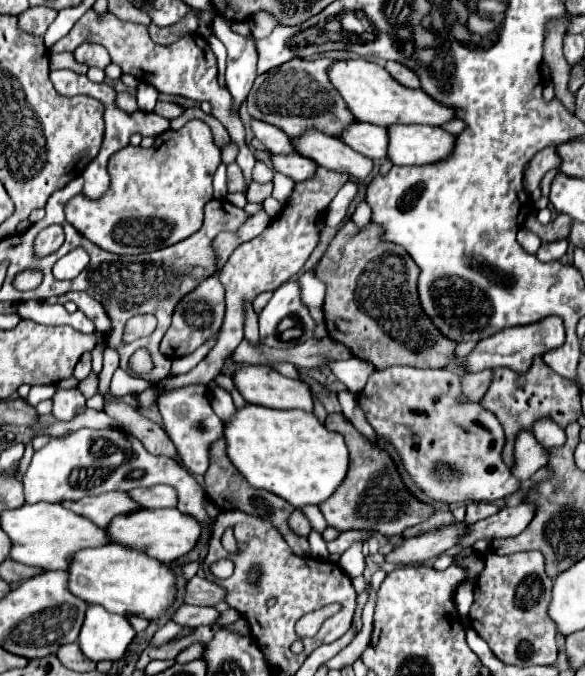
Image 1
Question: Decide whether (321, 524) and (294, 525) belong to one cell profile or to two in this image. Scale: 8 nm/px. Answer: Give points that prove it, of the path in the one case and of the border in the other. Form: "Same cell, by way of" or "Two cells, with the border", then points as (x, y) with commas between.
Two cells, with the border (297, 509), (300, 510), (306, 516), (306, 518), (308, 518), (310, 524), (312, 525), (312, 528)

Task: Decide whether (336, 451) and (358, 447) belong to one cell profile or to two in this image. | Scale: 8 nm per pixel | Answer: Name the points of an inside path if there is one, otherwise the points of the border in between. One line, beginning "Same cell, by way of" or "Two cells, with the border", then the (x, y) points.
Two cells, with the border (335, 491), (338, 490), (341, 482), (346, 478), (349, 467), (349, 453), (343, 435), (330, 431), (324, 424)

